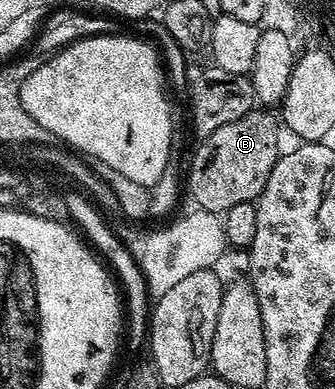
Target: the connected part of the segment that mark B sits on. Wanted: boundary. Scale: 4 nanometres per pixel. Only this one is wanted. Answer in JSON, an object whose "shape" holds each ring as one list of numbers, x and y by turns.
{"shape":[[251,110,236,122,224,122,201,141,190,164,190,180,188,176,188,196,190,192,201,211,224,214,232,206,240,206,240,202,257,201,280,155,280,120,270,112,273,111]]}

